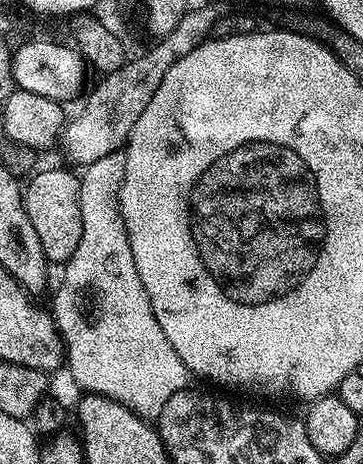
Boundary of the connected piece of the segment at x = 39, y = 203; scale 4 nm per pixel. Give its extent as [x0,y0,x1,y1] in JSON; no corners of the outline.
[23,168,81,263]

